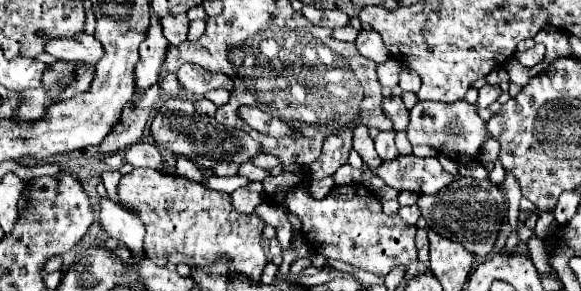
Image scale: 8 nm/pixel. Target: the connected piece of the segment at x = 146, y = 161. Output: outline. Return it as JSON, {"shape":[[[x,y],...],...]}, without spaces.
{"shape":[[[139,141],[139,143],[129,145],[123,157],[133,167],[151,167],[151,169],[159,169],[161,167],[159,151],[147,141]]]}

